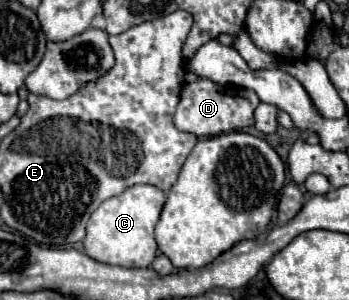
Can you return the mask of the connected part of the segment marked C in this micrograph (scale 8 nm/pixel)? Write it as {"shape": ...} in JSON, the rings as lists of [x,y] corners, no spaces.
{"shape":[[[134,185],[124,193],[106,199],[90,217],[84,237],[84,253],[92,259],[120,267],[150,267],[156,257],[154,225],[160,217],[166,195],[152,185]]]}

